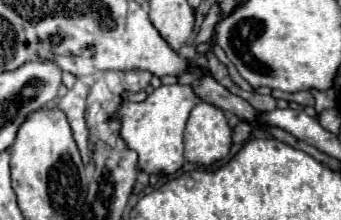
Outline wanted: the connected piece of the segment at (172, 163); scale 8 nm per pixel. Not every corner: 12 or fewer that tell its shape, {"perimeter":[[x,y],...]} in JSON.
{"perimeter":[[160,85],[114,113],[138,169],[172,175],[182,133],[202,99],[192,85]]}

